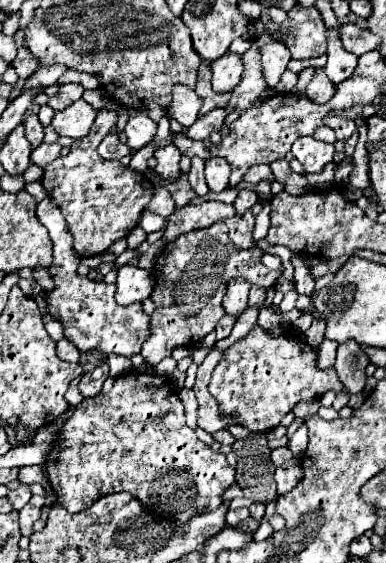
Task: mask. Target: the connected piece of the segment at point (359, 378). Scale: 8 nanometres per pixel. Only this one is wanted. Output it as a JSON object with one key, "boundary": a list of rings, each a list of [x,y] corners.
{"boundary":[[[348,339],[338,345],[334,369],[340,377],[340,381],[344,383],[344,387],[348,389],[348,393],[360,393],[364,389],[364,383],[366,383],[364,371],[368,367],[368,363],[370,363],[368,355],[356,341]]]}

